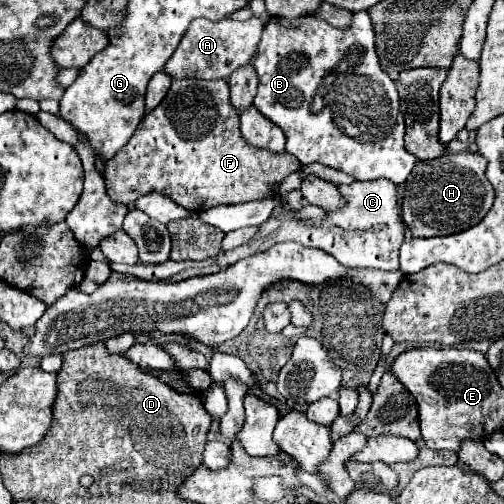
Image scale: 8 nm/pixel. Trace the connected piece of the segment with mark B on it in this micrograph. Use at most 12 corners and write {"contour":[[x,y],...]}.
{"contour":[[369,15],[267,23],[253,105],[285,151],[399,185],[397,87]]}

